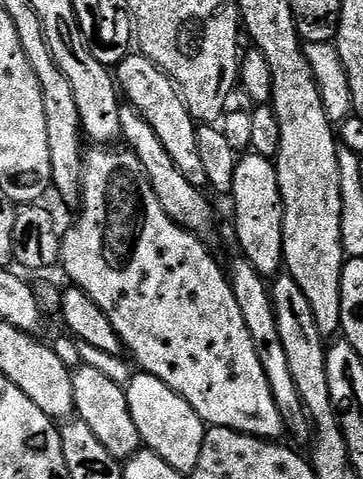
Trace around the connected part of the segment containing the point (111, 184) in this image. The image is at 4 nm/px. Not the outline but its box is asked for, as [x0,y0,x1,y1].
[60,147,285,439]

